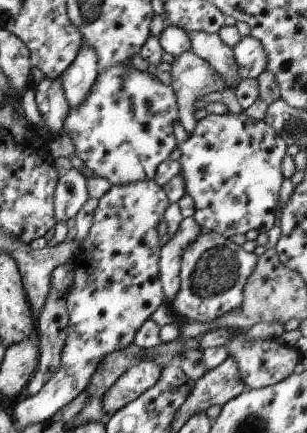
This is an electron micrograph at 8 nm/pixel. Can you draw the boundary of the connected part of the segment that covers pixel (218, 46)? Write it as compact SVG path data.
M194 32L187 35L189 48L221 75L228 88L236 89L242 79L237 70L233 49L220 39L218 33Z

